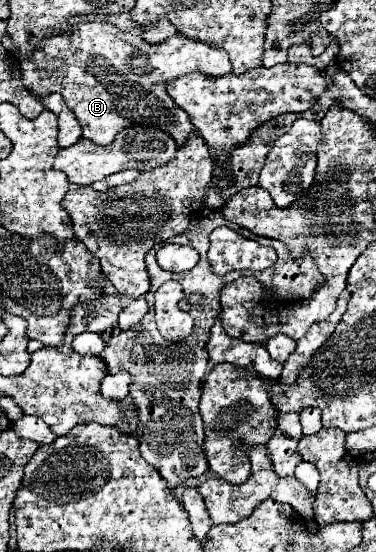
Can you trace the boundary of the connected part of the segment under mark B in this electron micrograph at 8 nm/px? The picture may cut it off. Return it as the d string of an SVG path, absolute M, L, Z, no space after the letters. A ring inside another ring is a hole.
M94 20L78 22L70 32L48 36L42 42L30 60L20 62L22 84L34 94L62 94L82 126L82 136L100 146L110 144L120 130L136 124L162 128L182 146L190 132L194 132L194 126L186 112L166 94L166 80L196 70L208 76L232 72L222 48L190 40L178 32L158 44L150 44L136 34L122 32L110 22Z

